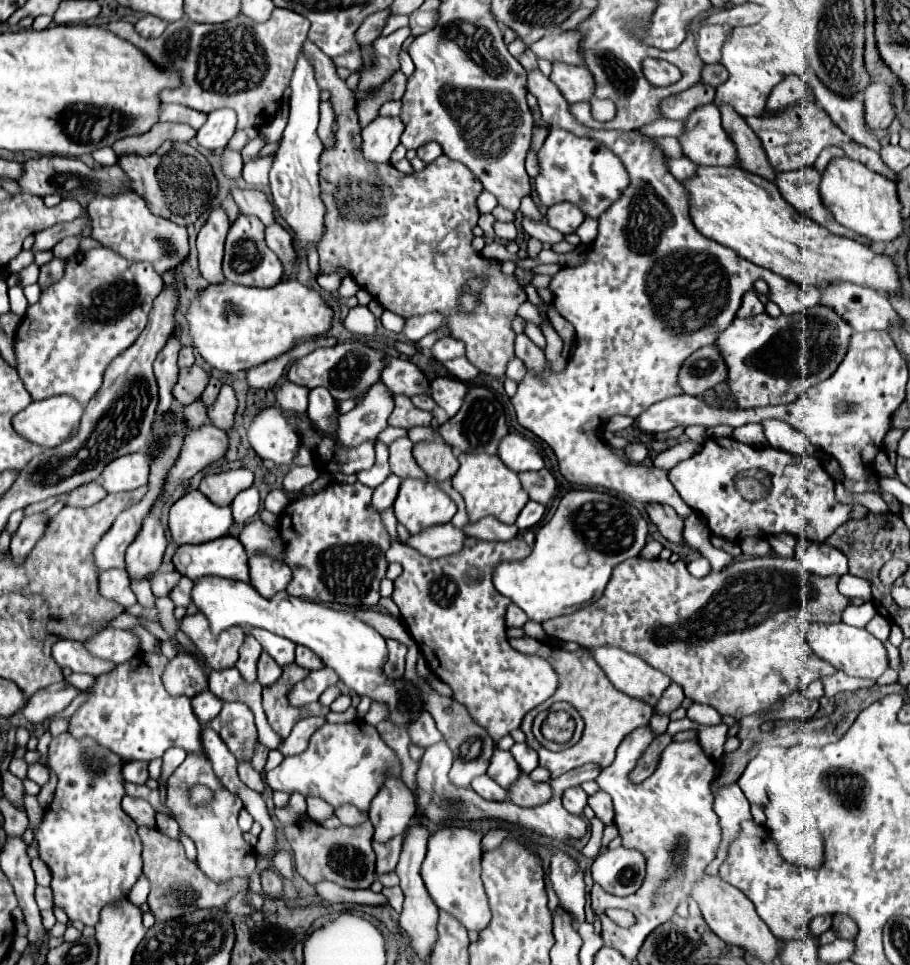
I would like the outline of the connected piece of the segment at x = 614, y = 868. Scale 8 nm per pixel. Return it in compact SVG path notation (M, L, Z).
M623 846L601 852L593 866L593 880L609 894L629 896L639 890L645 878L645 858L637 850Z

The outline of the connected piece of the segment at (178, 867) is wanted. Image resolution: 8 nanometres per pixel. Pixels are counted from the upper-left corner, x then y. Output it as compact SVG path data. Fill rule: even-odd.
M139 828L139 836L143 842L143 872L151 880L147 902L157 922L177 918L195 908L223 908L225 902L229 902L229 898L233 898L237 892L249 890L249 882L245 882L245 878L233 878L233 882L221 884L213 882L207 874L201 872L197 864L187 860L181 842L165 838L157 828Z

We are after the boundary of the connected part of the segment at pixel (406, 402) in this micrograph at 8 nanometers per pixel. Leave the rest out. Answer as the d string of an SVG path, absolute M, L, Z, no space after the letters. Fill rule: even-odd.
M395 396L395 410L389 416L389 426L399 426L409 430L413 426L429 426L431 418L433 418L431 412L415 408L407 396Z

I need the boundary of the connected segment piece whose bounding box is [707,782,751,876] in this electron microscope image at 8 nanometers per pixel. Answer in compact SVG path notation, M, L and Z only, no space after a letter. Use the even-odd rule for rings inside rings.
M737 782L719 790L719 794L715 796L715 812L719 816L721 842L717 846L717 854L715 854L713 862L707 866L707 874L711 874L711 876L717 874L721 862L727 858L727 848L729 848L731 840L737 836L741 820L751 818L749 802L747 802L745 794L741 792L741 788L737 786Z

